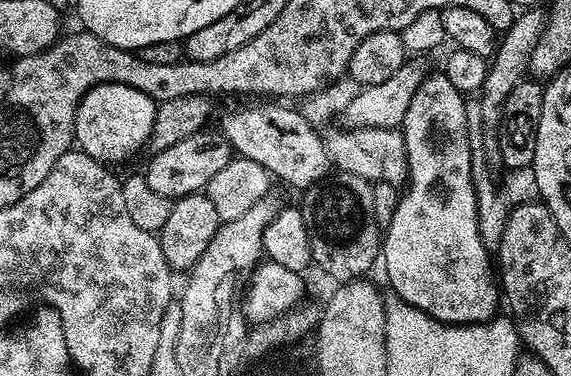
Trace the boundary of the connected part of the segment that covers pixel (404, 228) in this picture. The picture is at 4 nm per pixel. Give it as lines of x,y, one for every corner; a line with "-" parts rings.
429,73
410,100
402,127
408,158
408,192
399,196
394,217
382,235
382,267
384,263
388,283
392,286
391,294
440,323
486,323
497,314
498,283
494,278
493,260
492,263
488,260
489,248
485,247
478,229
476,183
472,170
473,140
468,130
465,96
450,85
444,74

